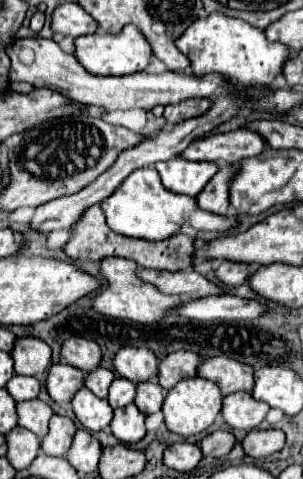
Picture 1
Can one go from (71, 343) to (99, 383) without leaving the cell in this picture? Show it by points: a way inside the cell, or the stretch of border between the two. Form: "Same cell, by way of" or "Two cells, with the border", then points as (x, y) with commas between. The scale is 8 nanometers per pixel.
Two cells, with the border (85, 373), (92, 372), (92, 370), (95, 370), (97, 367), (99, 367)

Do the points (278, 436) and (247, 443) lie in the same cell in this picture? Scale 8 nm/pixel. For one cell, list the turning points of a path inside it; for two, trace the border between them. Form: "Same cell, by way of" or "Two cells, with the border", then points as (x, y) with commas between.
Same cell, by way of (248, 442)

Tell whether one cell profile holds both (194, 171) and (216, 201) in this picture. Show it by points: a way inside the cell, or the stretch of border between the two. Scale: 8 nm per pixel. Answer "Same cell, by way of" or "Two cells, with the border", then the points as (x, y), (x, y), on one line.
Two cells, with the border (196, 197), (200, 195), (200, 192), (204, 191), (206, 184), (216, 175), (220, 164)

